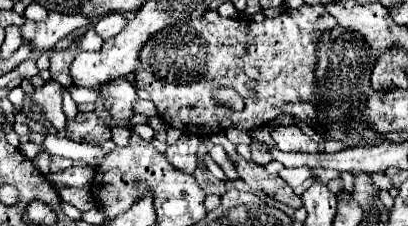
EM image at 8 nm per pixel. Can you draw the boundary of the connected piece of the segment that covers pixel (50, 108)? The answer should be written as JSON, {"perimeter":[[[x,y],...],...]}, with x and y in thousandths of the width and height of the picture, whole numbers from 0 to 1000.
{"perimeter":[[[118,358],[98,403],[78,420],[78,456],[98,473],[98,500],[108,509],[113,535],[127,544],[137,580],[157,571],[157,544],[162,544],[162,509],[152,491],[152,412],[147,412],[152,394],[154,381],[147,367]]]}

